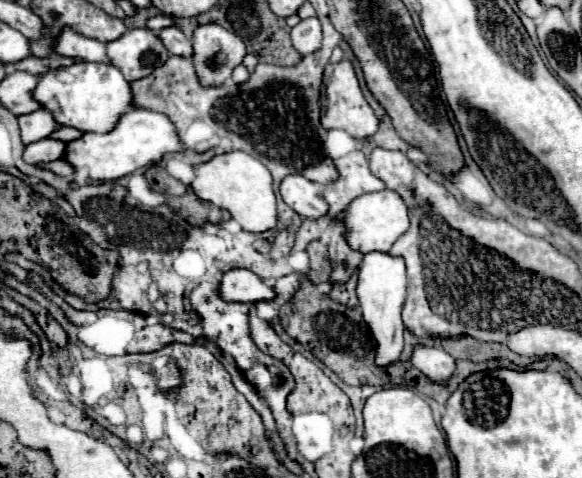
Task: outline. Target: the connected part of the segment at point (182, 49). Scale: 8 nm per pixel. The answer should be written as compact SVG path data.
M174 26L164 28L158 36L162 38L164 46L168 48L168 52L172 56L188 56L188 58L192 56L192 42L190 42L190 38L186 38L182 34L180 28L174 28Z

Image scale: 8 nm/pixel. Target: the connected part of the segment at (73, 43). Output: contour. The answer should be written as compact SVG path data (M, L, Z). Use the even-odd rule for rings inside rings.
M62 28L54 38L54 54L84 62L110 62L104 42L80 36L78 32L72 32L72 28Z

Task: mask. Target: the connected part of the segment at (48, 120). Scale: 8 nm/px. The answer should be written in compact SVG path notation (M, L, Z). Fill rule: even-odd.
M44 108L20 116L18 122L20 122L20 134L24 144L32 144L36 140L48 138L52 132L62 128L62 124L56 124L56 118Z

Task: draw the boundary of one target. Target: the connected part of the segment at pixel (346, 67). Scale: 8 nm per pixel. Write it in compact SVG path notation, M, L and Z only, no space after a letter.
M340 60L340 62L330 62L324 70L324 86L326 86L326 106L324 106L324 114L322 114L322 126L324 128L340 128L348 134L352 134L354 138L368 138L374 136L380 120L374 114L372 106L366 102L364 92L360 90L360 82L358 76L354 72L354 64L350 60Z

